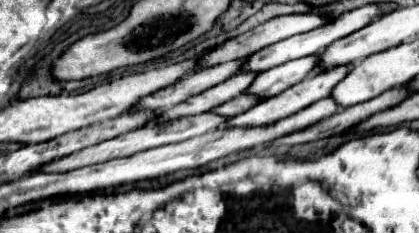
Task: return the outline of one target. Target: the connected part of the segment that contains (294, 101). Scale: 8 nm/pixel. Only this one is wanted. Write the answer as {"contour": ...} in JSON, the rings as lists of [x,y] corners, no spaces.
{"contour":[[[350,66],[324,68],[324,70],[320,70],[318,74],[304,78],[304,82],[300,82],[300,84],[296,84],[296,86],[292,86],[292,88],[280,92],[278,96],[272,96],[272,98],[266,98],[264,102],[258,102],[252,110],[234,116],[226,126],[266,126],[266,124],[274,124],[276,120],[286,118],[288,114],[294,114],[294,112],[302,110],[304,106],[310,106],[310,104],[314,104],[316,100],[330,96],[330,94],[332,94],[332,88],[334,88],[348,72],[350,72]]]}

